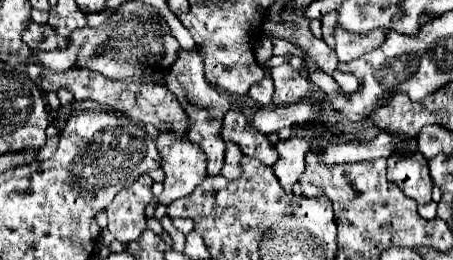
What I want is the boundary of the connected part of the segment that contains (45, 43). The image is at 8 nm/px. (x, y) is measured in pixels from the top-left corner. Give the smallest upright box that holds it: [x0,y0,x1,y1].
[23,20,69,50]

